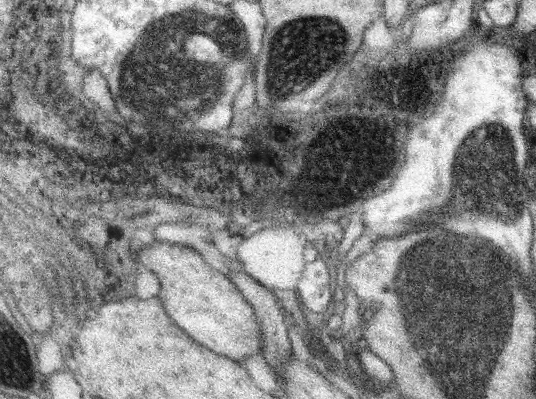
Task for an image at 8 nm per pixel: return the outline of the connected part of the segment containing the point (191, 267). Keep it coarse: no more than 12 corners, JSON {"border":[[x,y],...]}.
{"border":[[183,243],[139,261],[195,341],[235,361],[263,355],[255,307]]}

